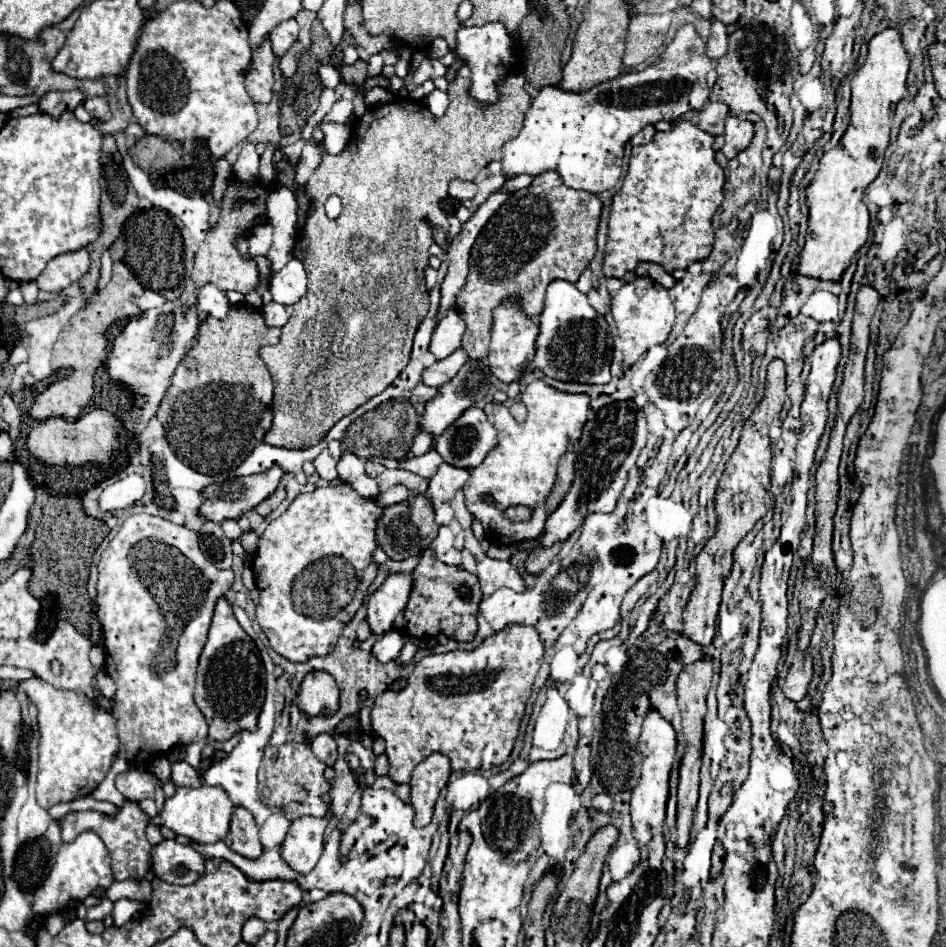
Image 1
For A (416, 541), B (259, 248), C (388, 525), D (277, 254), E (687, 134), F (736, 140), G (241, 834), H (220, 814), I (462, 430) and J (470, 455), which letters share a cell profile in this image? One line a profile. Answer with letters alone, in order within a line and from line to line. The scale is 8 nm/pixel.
A C
B
D
E
F
G
H
I J

